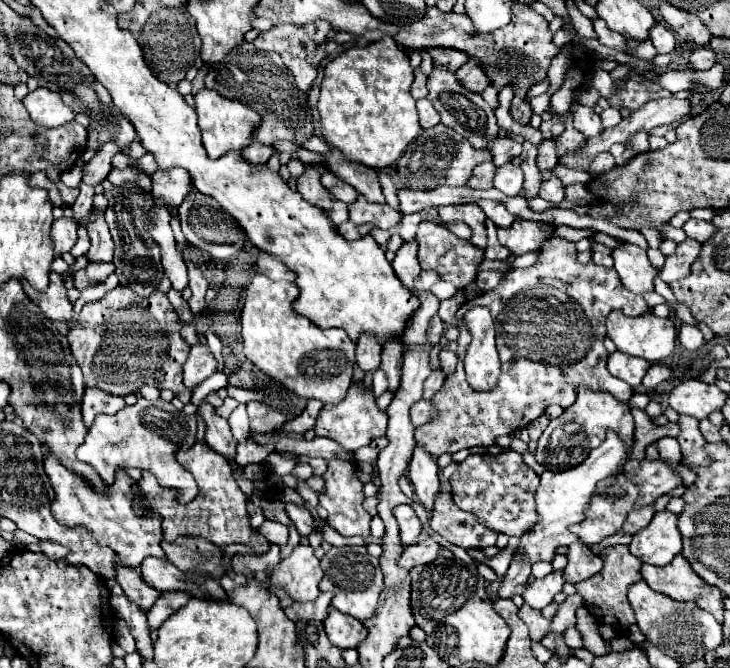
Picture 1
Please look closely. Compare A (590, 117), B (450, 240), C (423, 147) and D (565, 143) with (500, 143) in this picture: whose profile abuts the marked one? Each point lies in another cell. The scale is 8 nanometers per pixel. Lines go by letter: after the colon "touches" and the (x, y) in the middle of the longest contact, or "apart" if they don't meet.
A: apart
B: apart
C: touches (491, 152)
D: apart

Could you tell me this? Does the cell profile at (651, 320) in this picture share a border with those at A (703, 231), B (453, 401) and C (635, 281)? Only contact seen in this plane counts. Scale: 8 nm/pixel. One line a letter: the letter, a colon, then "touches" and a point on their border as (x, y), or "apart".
A: apart
B: touches (624, 315)
C: apart

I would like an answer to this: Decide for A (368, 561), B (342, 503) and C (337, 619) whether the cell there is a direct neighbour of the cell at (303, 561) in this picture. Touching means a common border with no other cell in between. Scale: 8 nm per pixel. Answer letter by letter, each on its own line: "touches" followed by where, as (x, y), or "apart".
A: touches (322, 576)
B: apart
C: apart

